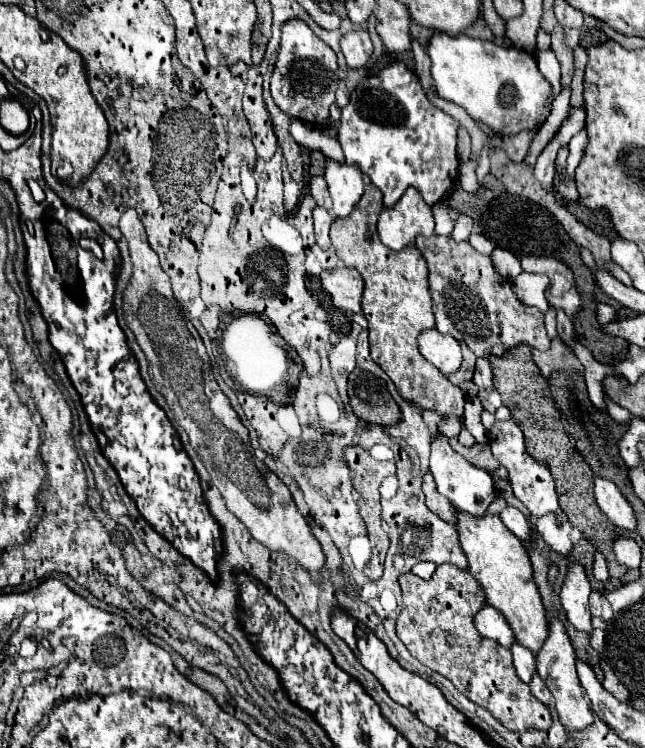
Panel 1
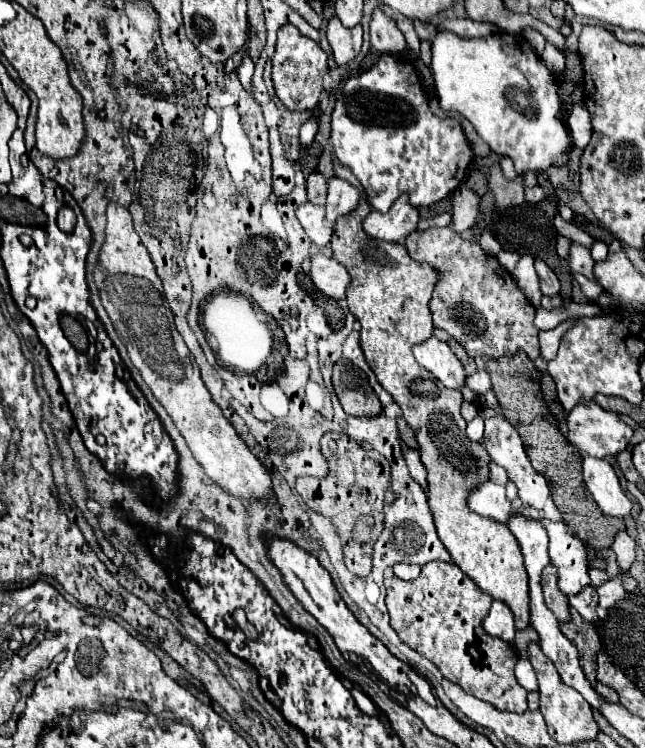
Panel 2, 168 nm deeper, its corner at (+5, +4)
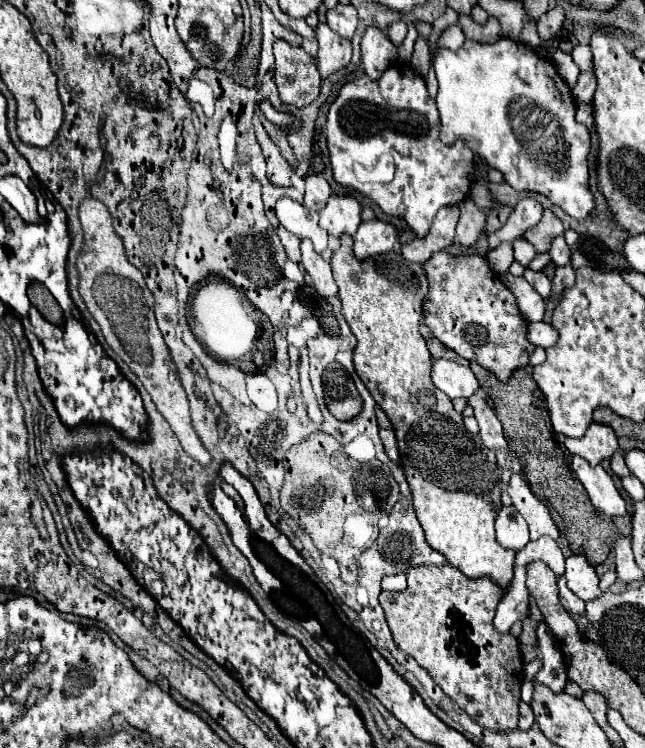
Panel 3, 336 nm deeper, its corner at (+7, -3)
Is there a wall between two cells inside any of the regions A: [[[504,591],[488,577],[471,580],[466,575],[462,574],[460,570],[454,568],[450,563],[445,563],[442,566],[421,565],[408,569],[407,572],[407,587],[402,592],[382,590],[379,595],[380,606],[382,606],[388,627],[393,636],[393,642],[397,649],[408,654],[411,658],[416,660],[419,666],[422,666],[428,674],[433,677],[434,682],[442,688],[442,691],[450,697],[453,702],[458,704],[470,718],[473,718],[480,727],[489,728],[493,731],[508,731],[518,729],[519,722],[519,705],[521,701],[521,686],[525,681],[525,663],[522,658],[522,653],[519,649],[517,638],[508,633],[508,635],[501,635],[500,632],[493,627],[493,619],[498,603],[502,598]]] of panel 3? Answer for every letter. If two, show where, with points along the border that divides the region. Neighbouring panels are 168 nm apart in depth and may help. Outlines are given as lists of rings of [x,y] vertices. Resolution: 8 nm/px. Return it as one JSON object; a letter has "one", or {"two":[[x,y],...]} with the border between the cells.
{"A":"one"}

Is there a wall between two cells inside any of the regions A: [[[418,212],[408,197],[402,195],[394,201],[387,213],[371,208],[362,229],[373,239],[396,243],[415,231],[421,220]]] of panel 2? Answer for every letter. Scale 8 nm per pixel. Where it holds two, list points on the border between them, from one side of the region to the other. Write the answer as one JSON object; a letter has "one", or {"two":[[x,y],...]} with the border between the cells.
{"A":"one"}

